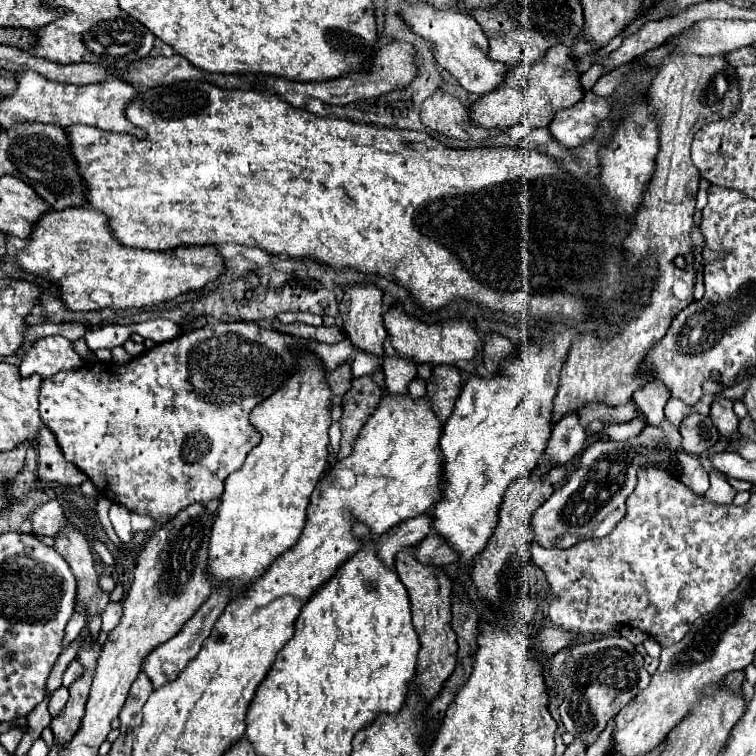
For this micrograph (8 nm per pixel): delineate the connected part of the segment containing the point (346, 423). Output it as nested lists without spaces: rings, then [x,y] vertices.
[[[364,375],[364,377],[352,379],[350,391],[344,393],[342,397],[342,419],[340,419],[342,441],[340,441],[338,459],[344,459],[350,455],[352,441],[358,437],[364,423],[380,405],[380,397],[382,397],[382,391],[372,381],[372,377]]]

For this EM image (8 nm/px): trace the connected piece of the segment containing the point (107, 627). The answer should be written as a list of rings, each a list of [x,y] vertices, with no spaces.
[[[110,601],[102,613],[102,629],[110,633],[118,625],[120,615],[122,615],[122,601]]]

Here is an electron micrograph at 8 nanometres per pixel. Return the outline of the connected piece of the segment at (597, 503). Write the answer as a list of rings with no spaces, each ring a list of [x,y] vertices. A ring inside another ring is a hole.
[[[664,421],[660,427],[646,425],[644,431],[628,441],[596,441],[582,453],[576,477],[568,485],[560,485],[548,501],[544,501],[532,517],[534,543],[546,549],[568,549],[580,541],[608,535],[624,517],[626,497],[636,487],[636,471],[644,465],[662,465],[672,461],[682,437],[676,427]]]

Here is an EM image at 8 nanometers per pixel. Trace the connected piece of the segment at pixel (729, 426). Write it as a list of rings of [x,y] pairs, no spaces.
[[[716,395],[714,401],[712,401],[712,409],[710,409],[710,419],[712,423],[716,425],[718,433],[730,441],[730,437],[734,437],[734,433],[738,433],[738,417],[732,409],[732,401],[722,397],[722,395]]]

